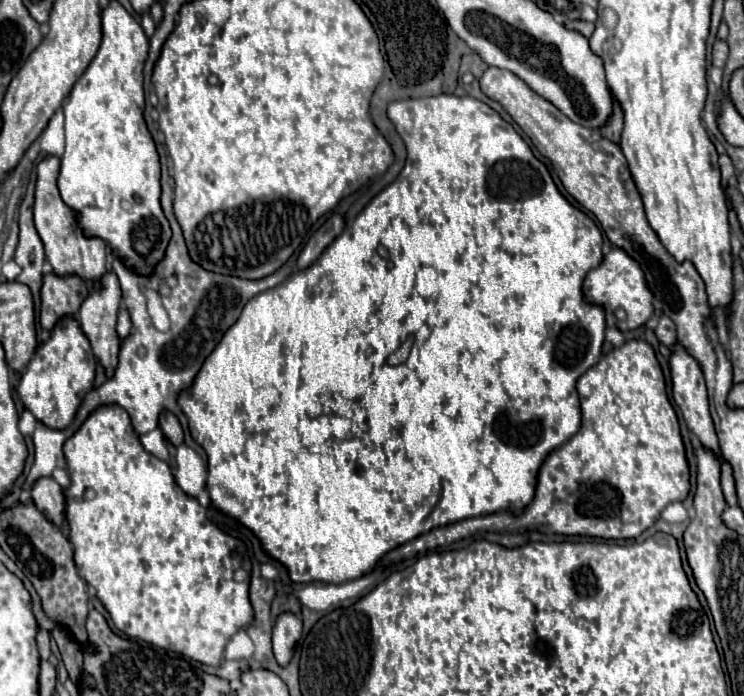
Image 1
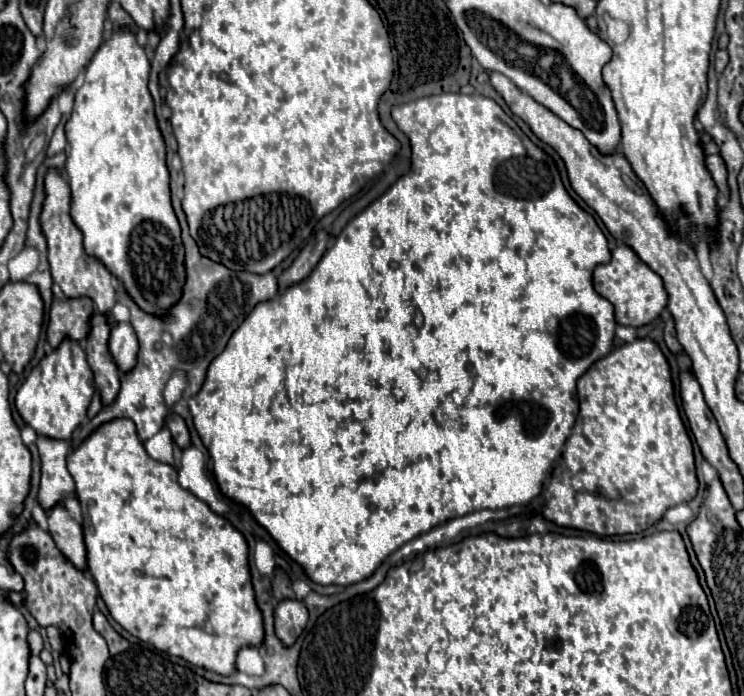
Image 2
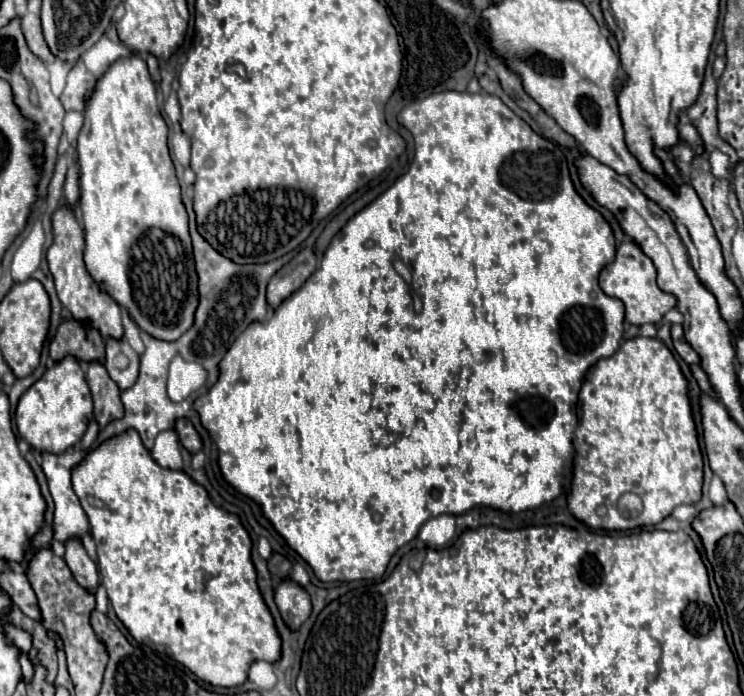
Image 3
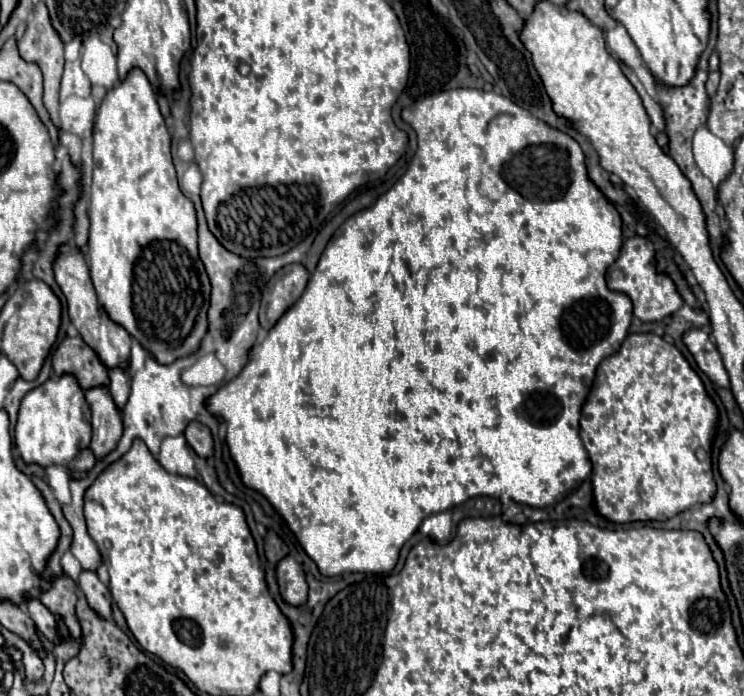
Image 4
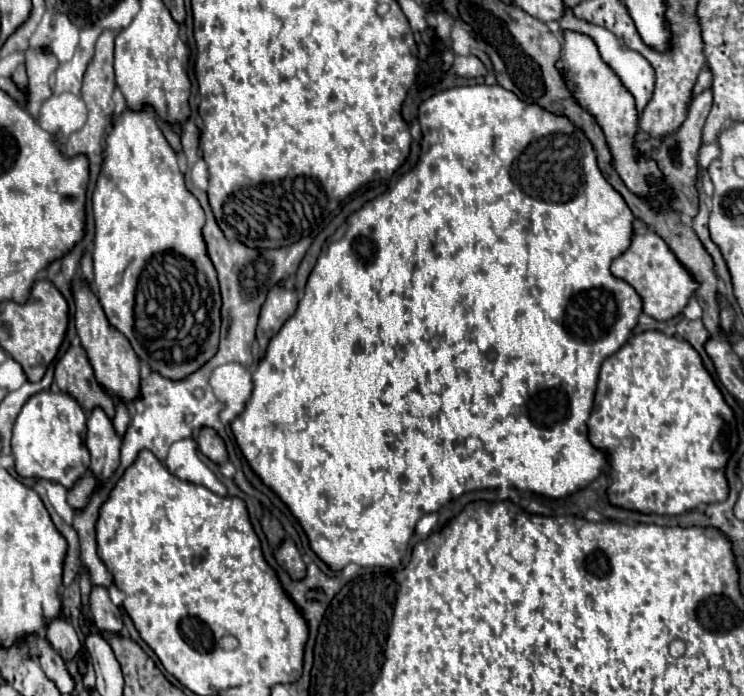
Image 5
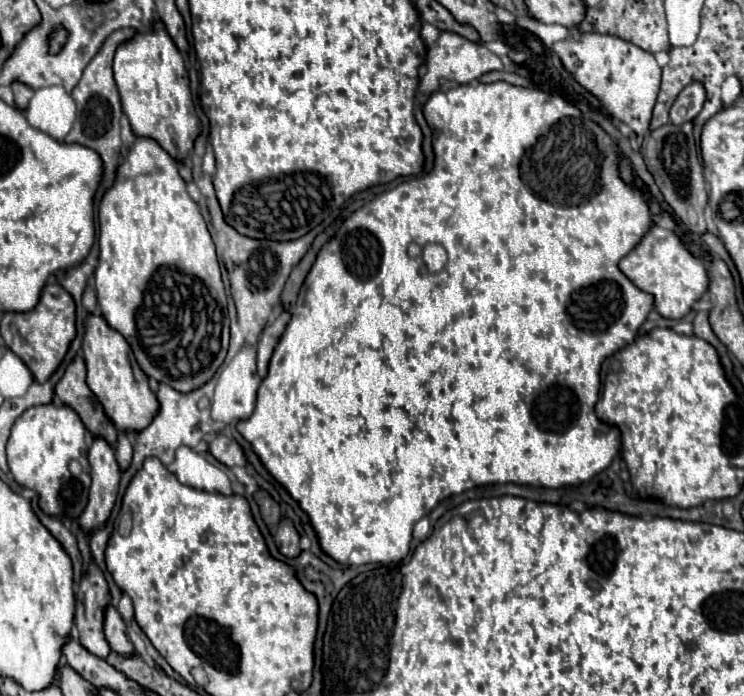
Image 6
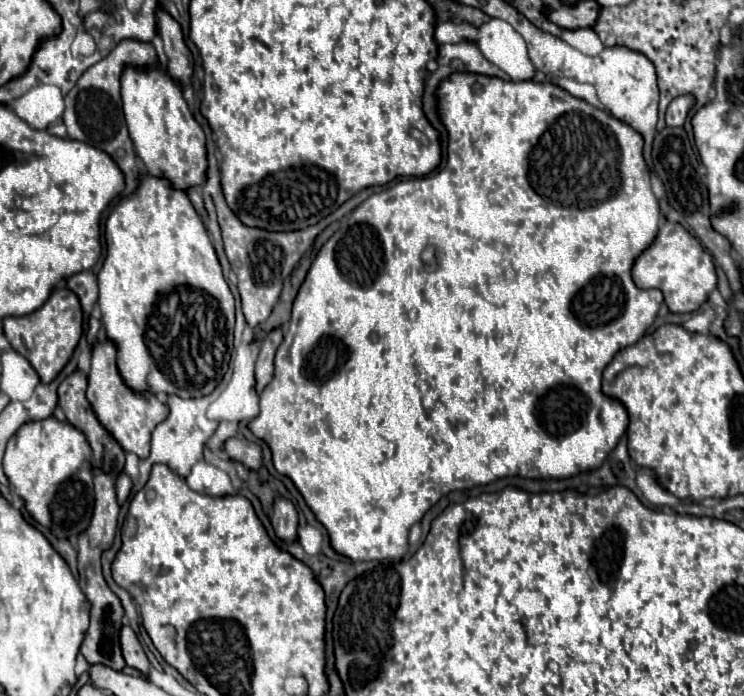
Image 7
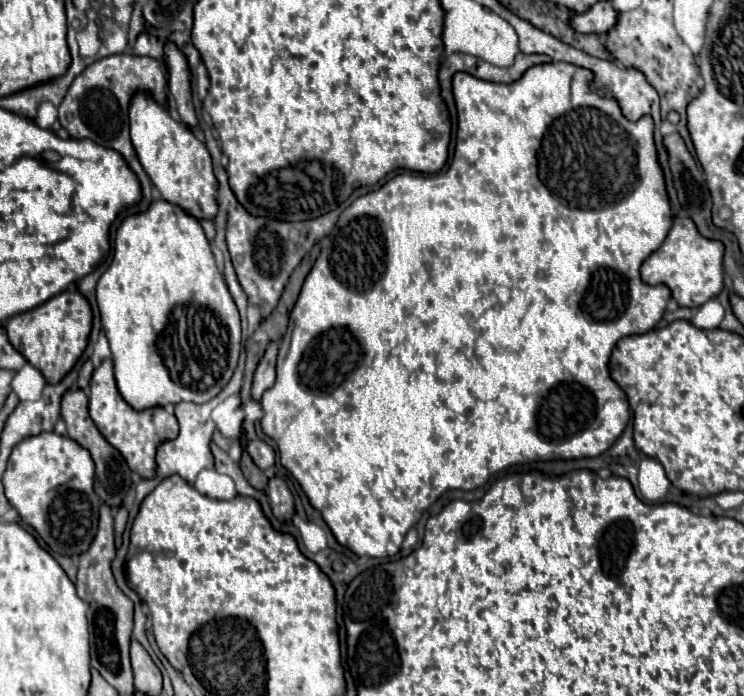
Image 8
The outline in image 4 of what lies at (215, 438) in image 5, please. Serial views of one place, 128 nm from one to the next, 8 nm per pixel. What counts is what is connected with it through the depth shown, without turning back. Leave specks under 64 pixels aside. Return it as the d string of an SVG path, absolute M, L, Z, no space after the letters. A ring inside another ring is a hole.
M194 422L194 424L188 424L186 432L184 432L188 444L194 448L194 452L202 458L208 458L214 454L214 440L212 440L212 432L208 426L200 424L200 422Z

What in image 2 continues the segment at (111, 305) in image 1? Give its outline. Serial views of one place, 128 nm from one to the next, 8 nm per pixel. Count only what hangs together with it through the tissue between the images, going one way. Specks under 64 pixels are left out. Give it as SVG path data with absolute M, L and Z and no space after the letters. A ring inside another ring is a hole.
M96 314L92 318L90 336L86 344L82 344L88 364L94 372L94 382L96 390L100 392L102 406L110 406L120 390L120 372L108 352L108 336L110 336L110 326L106 318L102 314Z

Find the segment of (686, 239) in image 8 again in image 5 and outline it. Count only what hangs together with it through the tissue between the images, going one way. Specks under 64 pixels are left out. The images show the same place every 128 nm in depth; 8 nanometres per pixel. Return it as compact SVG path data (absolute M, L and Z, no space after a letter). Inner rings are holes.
M656 232L634 236L630 248L612 262L612 274L634 286L644 300L644 312L656 320L670 320L678 316L698 288L690 270L678 262L674 252Z

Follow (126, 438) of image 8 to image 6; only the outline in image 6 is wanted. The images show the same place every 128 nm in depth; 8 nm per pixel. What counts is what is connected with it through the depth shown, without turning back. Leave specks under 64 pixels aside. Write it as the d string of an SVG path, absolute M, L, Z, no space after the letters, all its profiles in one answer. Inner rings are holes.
M88 316L86 336L82 342L84 360L88 368L88 386L104 408L104 414L112 420L112 424L126 432L138 434L142 432L158 414L158 398L148 386L146 374L138 368L138 362L130 350L130 344L122 334L112 330L102 316Z

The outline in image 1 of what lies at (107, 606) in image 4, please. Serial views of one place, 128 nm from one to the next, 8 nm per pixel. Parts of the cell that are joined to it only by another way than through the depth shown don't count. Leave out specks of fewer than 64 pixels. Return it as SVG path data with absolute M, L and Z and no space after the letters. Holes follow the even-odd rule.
M42 478L34 484L32 490L32 498L36 508L52 522L56 524L60 530L64 530L66 526L66 518L64 518L64 490L54 482L54 478Z

